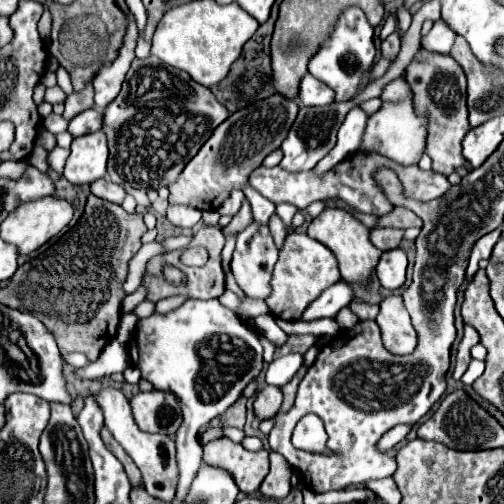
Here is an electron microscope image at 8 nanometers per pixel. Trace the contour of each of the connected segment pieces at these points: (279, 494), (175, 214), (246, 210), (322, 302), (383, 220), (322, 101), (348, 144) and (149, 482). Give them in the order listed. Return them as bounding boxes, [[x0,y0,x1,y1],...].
[[260,452,292,498],[166,206,202,228],[224,200,252,236],[302,280,352,322],[376,208,422,228],[298,74,334,106],[316,106,368,174],[96,388,178,502]]

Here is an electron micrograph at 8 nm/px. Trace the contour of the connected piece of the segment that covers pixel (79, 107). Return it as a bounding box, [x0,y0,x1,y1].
[64,80,94,120]

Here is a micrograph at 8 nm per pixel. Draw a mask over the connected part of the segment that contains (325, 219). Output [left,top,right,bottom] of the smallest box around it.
[308,208,382,288]

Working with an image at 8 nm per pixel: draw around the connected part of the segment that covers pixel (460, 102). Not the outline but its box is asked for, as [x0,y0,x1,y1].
[406,48,470,174]

